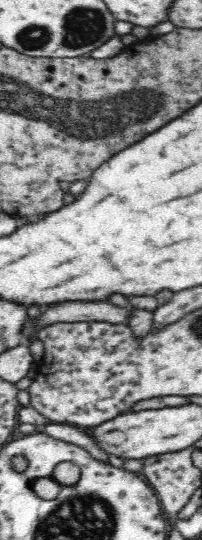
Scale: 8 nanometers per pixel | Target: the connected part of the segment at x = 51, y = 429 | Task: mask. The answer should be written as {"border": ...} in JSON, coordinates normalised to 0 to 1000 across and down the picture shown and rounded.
{"border":[[[252,781],[203,791],[208,800],[228,806],[272,809],[307,817],[347,819],[406,826],[426,835],[446,835],[455,844],[505,856],[535,856],[535,839],[505,835],[495,826],[465,819],[465,811],[446,809],[431,794],[356,785],[292,785]]]}

